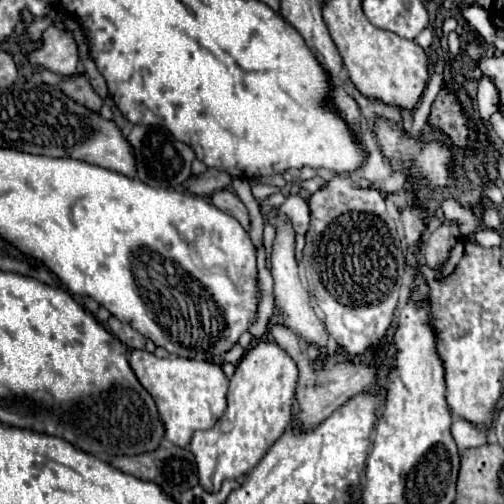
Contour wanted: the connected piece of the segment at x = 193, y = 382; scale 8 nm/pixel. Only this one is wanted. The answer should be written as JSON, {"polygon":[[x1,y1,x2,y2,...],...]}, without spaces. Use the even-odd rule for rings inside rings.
{"polygon":[[131,350,129,364,139,384,153,396,165,424,165,438,173,444,187,446,193,432,211,428,223,416,229,380,219,364,181,356,157,358,147,350]]}

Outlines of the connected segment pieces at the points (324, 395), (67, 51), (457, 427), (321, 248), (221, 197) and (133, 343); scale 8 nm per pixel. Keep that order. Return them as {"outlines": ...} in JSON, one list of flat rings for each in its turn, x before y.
{"outlines":[[[271,324,271,336,275,338,275,342,285,348,289,352,289,356,295,360,297,368,299,368,299,382,297,382,297,412,295,412,295,424,293,426,301,426,305,430,311,430,315,426,319,426,325,418,329,418,339,406,343,406,349,398,353,398,355,394,363,392,365,388,375,384,375,370,365,364,365,362,337,362,331,364,331,370,327,368,313,368,311,360,307,358,307,354,303,352,299,338,283,324]],[[49,26,41,34,41,46,31,50,27,54,31,64,43,66,55,74,71,76,77,72,79,56,77,56,77,44,71,34,67,34,61,28]],[[453,420,451,424,451,434,455,438,457,448,463,452,467,448,473,446,481,446,483,442,487,442,487,428,477,430,473,424,469,424,467,420]],[[361,170,349,174,333,172,325,186,309,196,307,204,311,210,311,222,305,234,305,250,301,262,311,296,323,312,323,326,327,334,339,344,339,348,349,356,363,356,381,344,399,302,399,290,405,274,401,238,397,234,393,218,385,208,381,192,373,188,373,182,367,180]],[[219,190,219,192,213,194,213,204,215,204,219,210,223,210,223,212,233,214,233,216,241,222,241,226,243,226,245,230,249,230,251,220,249,220,249,214,247,214,245,204,239,200,237,194,233,194,231,190]],[[111,316,111,318,107,320,107,324,109,324,111,332,113,332,123,344,127,344,129,348,145,348,145,338,143,338,137,330,133,330,129,324,117,320,115,316]]]}

